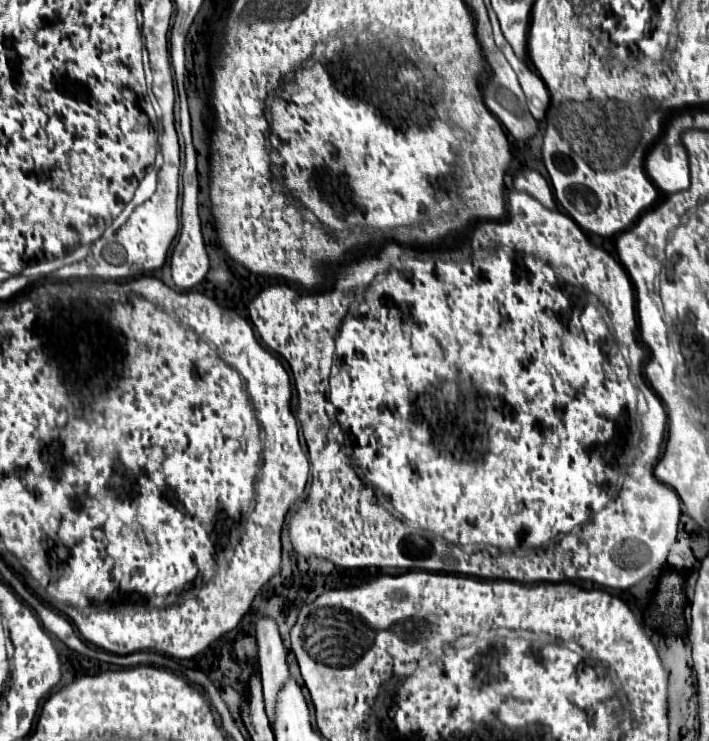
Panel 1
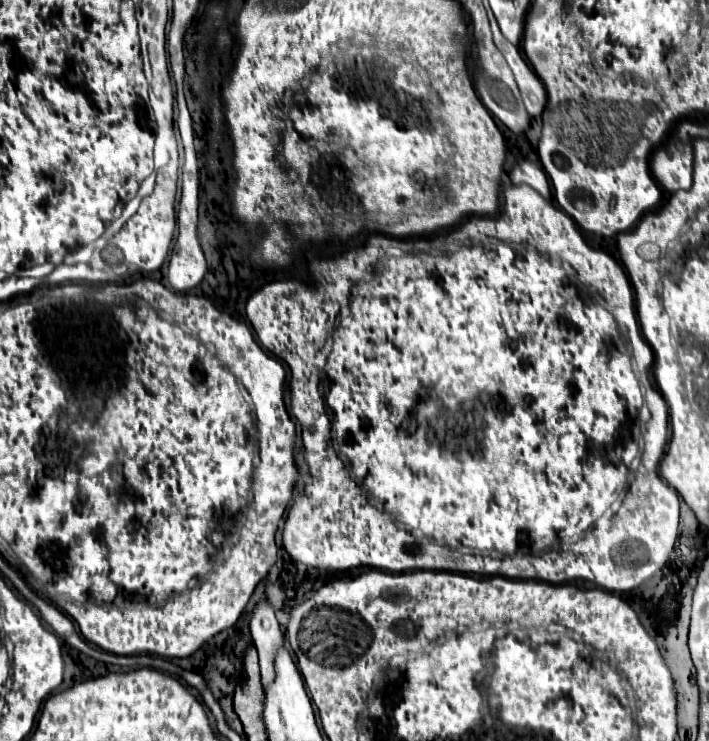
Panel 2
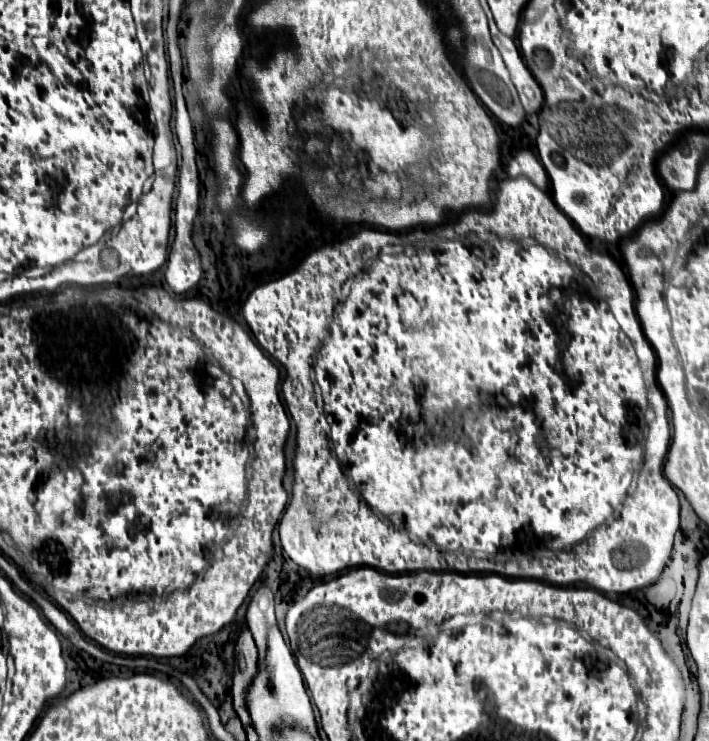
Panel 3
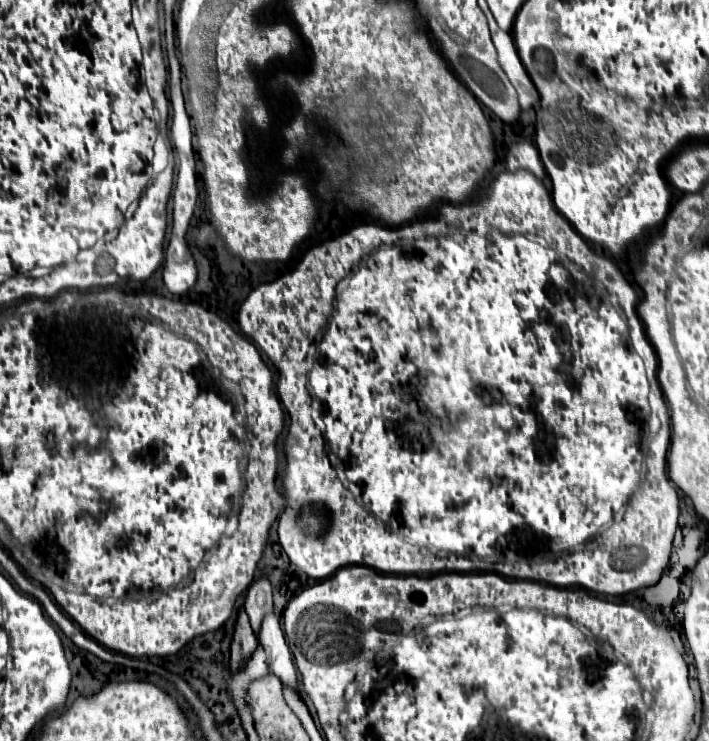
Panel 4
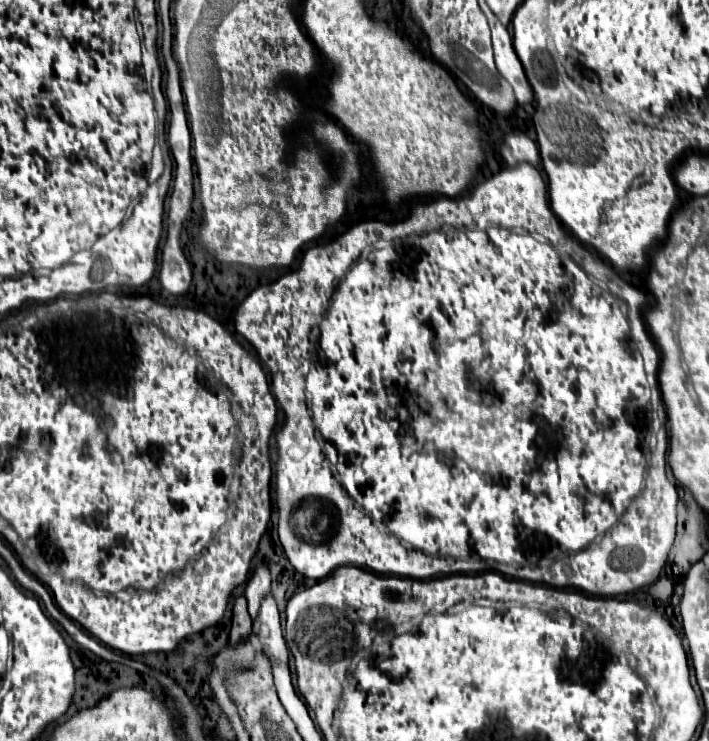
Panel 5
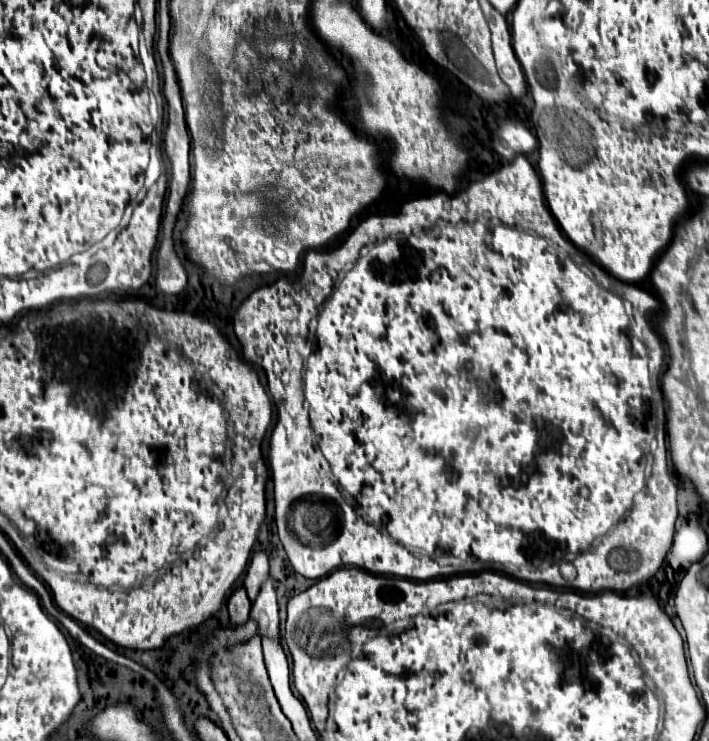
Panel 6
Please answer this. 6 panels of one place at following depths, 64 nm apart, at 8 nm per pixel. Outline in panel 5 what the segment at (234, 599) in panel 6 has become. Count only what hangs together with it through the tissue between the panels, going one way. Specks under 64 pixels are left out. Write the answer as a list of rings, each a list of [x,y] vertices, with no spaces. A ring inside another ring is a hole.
[[[238,596],[234,600],[232,606],[232,630],[230,630],[230,640],[238,642],[244,636],[250,634],[250,626],[252,626],[252,618],[248,614],[248,604],[244,600],[244,596]]]

